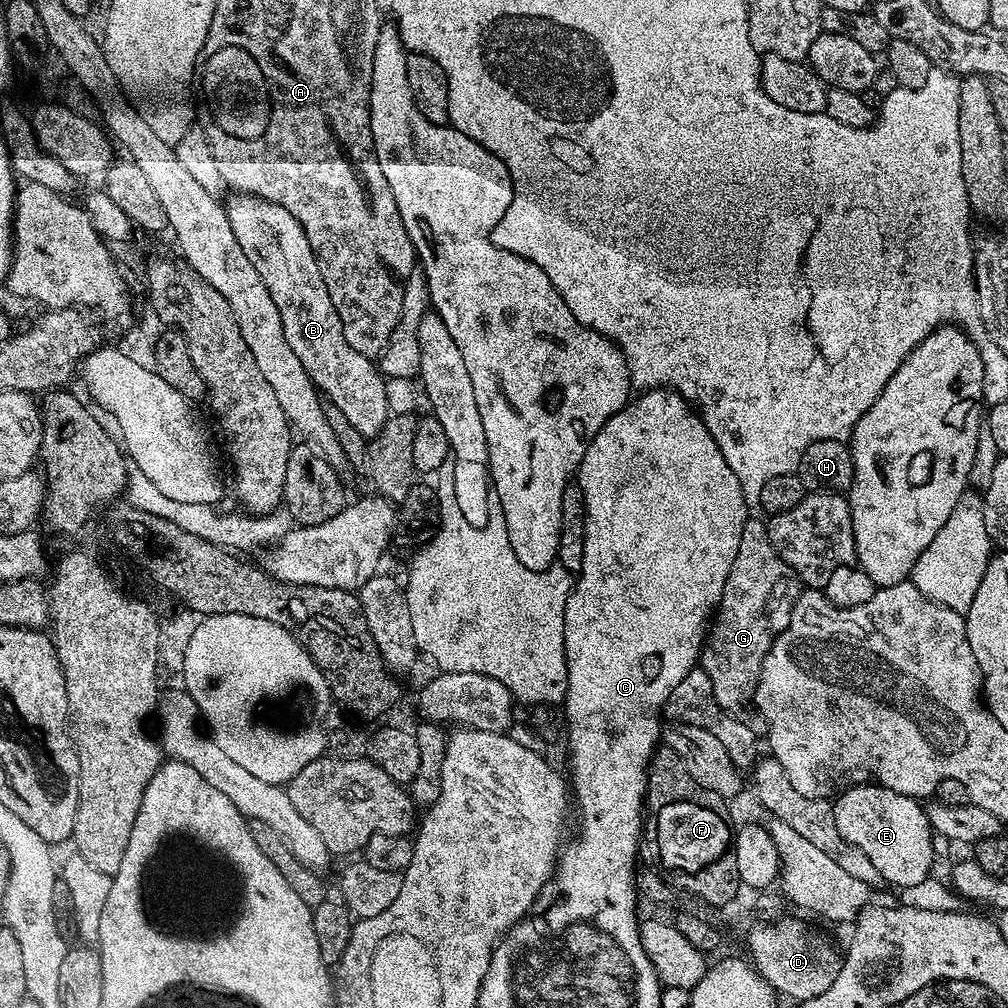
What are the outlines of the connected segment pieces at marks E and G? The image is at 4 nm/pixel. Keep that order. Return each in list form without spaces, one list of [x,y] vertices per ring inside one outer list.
[[[875,782],[855,784],[835,797],[832,804],[834,822],[838,822],[838,834],[846,838],[870,862],[874,862],[878,874],[889,885],[896,884],[897,889],[915,886],[920,880],[933,875],[931,823],[925,812],[925,805],[917,797],[898,794],[889,788],[883,788]]]
[[[749,518],[742,526],[738,554],[734,554],[722,598],[707,629],[698,667],[710,678],[718,706],[722,706],[722,710],[731,716],[740,717],[743,724],[754,730],[757,738],[767,737],[768,734],[766,718],[757,712],[754,703],[762,662],[776,641],[776,636],[786,630],[801,591],[799,574],[782,562],[774,550],[768,537],[767,523],[763,519]]]

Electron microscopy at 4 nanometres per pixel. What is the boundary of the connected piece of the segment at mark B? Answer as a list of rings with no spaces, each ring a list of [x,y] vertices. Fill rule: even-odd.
[[[236,192],[226,200],[230,226],[234,230],[234,238],[238,238],[238,246],[242,246],[242,254],[250,258],[254,270],[258,270],[262,282],[266,282],[266,290],[270,290],[270,298],[274,298],[274,306],[278,306],[278,314],[282,314],[282,330],[286,342],[290,342],[290,350],[294,350],[298,362],[310,374],[312,383],[326,397],[331,406],[338,406],[346,414],[351,425],[364,437],[371,438],[383,428],[390,415],[386,406],[385,377],[379,367],[369,357],[358,354],[346,342],[342,334],[342,318],[338,318],[338,310],[334,310],[334,302],[330,302],[330,290],[326,290],[326,282],[322,278],[322,270],[318,270],[318,262],[314,258],[314,250],[310,250],[310,242],[294,214],[282,206],[270,203],[246,192]]]

